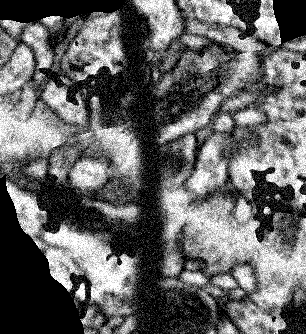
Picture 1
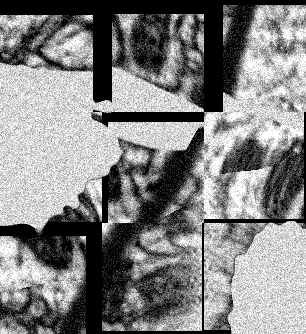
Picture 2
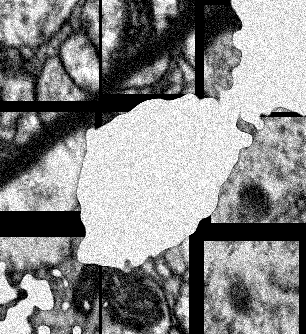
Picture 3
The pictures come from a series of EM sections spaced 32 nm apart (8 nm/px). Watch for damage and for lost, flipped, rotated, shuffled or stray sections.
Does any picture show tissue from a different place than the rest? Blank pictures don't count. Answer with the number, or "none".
none

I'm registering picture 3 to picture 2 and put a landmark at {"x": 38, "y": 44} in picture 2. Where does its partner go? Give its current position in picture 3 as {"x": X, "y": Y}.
{"x": 56, "y": 42}

